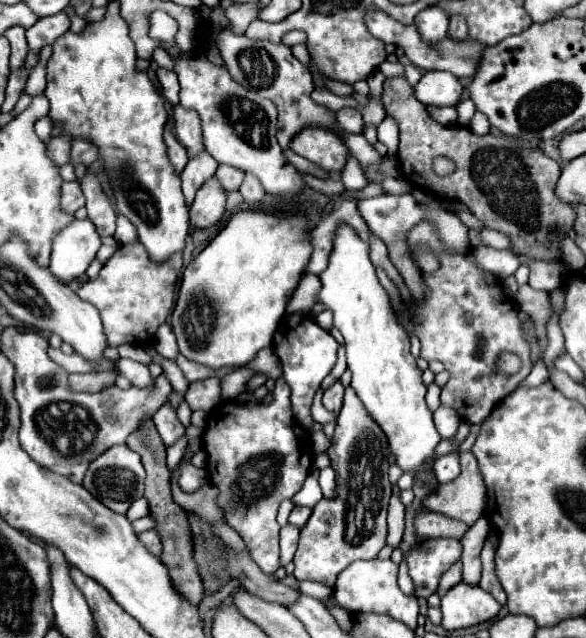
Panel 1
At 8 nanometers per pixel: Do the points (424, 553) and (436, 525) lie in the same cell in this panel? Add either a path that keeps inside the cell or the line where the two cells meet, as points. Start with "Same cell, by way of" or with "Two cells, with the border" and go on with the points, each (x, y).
Two cells, with the border (419, 541), (425, 541), (426, 539), (436, 537), (453, 537), (454, 539), (460, 540)

